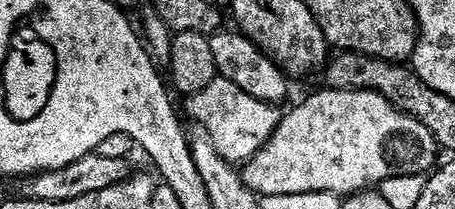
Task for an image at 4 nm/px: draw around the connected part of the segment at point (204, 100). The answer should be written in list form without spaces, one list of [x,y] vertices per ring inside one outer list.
[[[216,77],[207,88],[188,97],[185,104],[188,116],[195,121],[194,125],[207,133],[213,148],[217,148],[223,159],[232,164],[245,164],[250,158],[254,158],[257,152],[261,152],[261,148],[270,140],[272,132],[278,128],[281,117],[278,105],[257,100],[249,96],[249,92],[241,92],[241,88],[237,88],[237,84],[233,84],[228,78]]]

